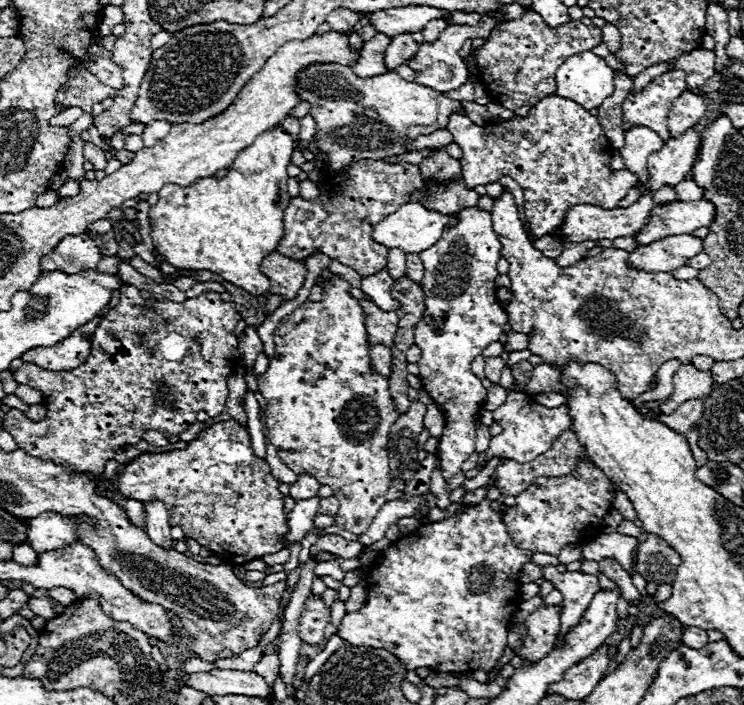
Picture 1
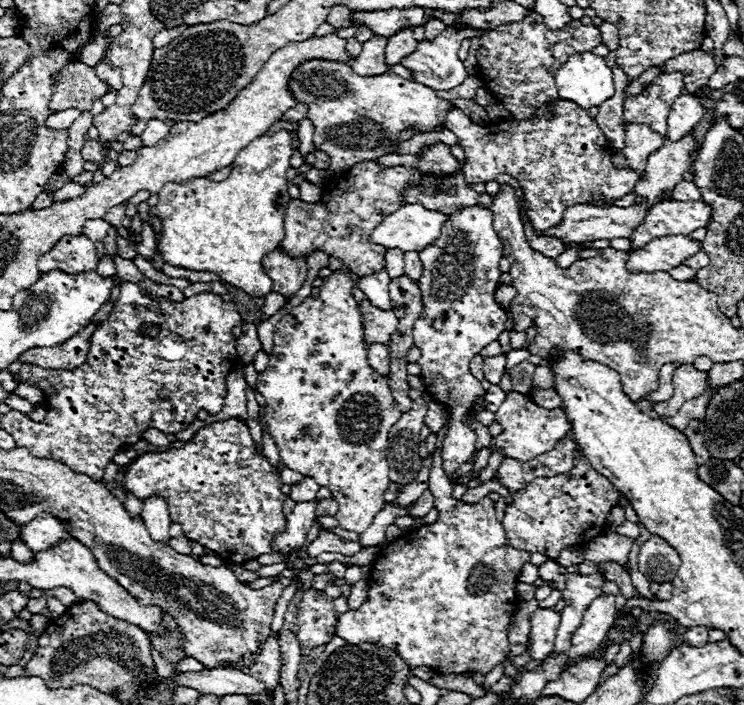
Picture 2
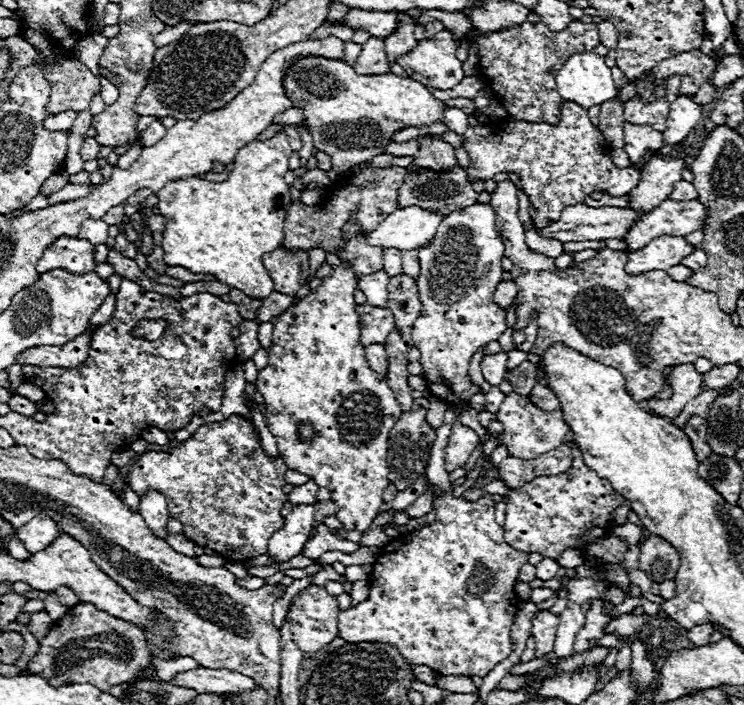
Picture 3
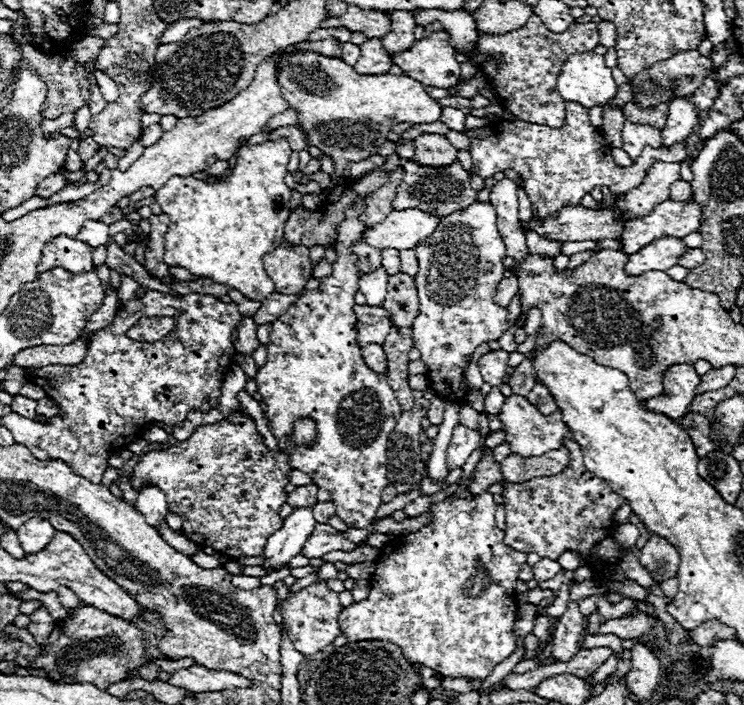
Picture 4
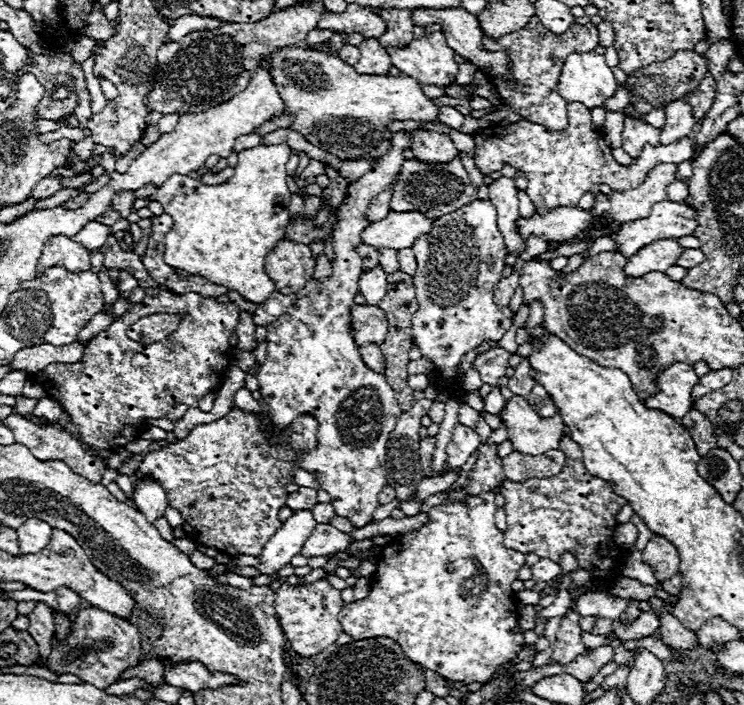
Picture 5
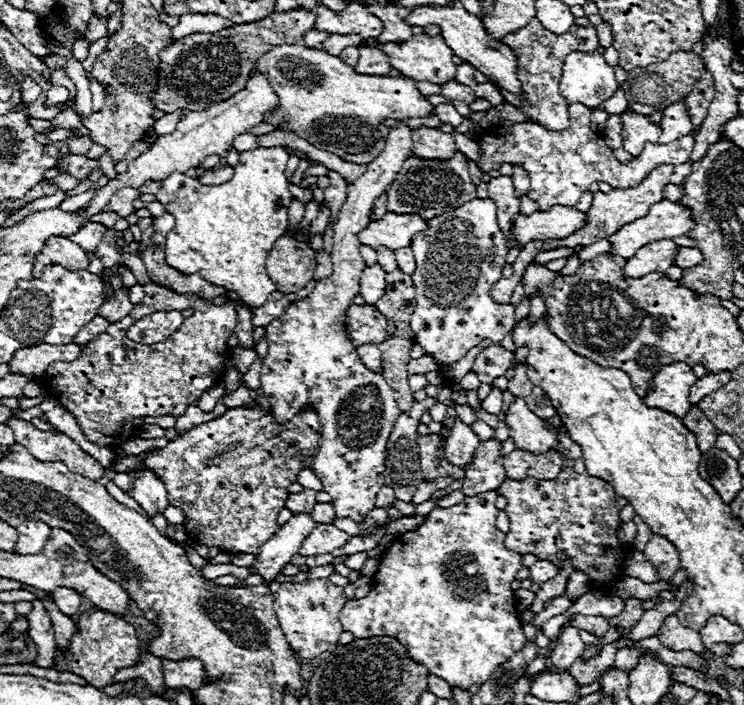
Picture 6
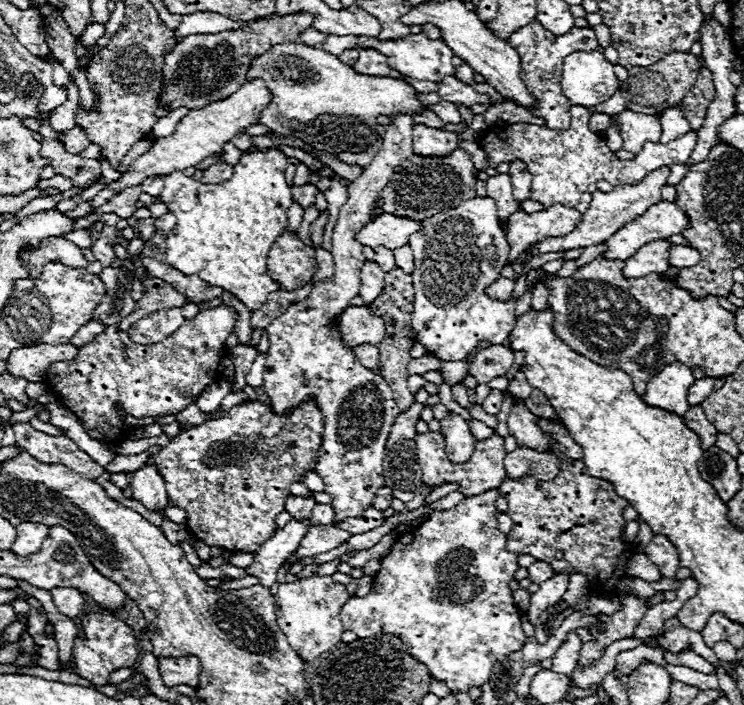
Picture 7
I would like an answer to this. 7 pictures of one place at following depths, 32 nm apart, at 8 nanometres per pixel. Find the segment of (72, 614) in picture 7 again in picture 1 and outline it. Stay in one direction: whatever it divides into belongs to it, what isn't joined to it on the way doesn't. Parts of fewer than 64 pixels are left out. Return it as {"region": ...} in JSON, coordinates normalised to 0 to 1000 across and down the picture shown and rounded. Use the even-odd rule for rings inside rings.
{"region":[[[70,834],[70,837],[65,837],[65,845],[73,848],[73,851],[78,851],[83,860],[91,860],[91,857],[97,857],[97,854],[105,851],[102,843],[97,837],[91,837],[91,834]]]}

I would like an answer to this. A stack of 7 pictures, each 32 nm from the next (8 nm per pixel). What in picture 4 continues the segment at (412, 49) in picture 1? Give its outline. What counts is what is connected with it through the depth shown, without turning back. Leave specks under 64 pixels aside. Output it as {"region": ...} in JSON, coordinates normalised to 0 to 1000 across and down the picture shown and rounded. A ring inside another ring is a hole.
{"region":[[[516,17],[516,20],[524,23],[524,45],[511,57],[527,81],[527,77],[540,74],[540,68],[554,65],[559,34],[554,26],[554,17]]]}

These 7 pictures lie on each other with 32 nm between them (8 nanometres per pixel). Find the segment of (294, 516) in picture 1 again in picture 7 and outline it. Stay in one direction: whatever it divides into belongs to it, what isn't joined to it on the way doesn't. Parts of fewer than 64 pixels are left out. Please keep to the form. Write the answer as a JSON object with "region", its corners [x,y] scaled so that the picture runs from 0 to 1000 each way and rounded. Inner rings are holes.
{"region":[[[390,738],[379,752],[374,752],[363,766],[349,774],[349,780],[341,786],[341,797],[328,806],[331,814],[344,817],[349,831],[363,834],[371,826],[371,811],[376,800],[401,777],[417,746],[417,738]]]}

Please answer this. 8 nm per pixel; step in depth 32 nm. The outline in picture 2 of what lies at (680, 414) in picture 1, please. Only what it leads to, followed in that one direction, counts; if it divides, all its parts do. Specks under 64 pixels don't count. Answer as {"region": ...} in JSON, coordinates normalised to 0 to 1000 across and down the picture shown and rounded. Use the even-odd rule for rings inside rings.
{"region":[[[949,556],[944,562],[938,562],[935,567],[925,567],[925,573],[919,573],[919,579],[914,579],[914,584],[903,593],[892,593],[898,596],[898,601],[903,601],[906,607],[919,607],[930,593],[946,593],[949,590],[949,579],[952,579],[952,570],[957,567],[960,556]]]}

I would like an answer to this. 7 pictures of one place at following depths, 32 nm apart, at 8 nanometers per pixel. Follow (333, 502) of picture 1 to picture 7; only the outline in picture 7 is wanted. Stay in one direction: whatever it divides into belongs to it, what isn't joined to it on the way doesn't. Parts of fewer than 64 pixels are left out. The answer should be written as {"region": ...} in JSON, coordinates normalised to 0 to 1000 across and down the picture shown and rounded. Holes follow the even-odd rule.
{"region":[[[425,715],[419,721],[419,735],[422,743],[446,743],[449,740],[449,723],[444,715]]]}

